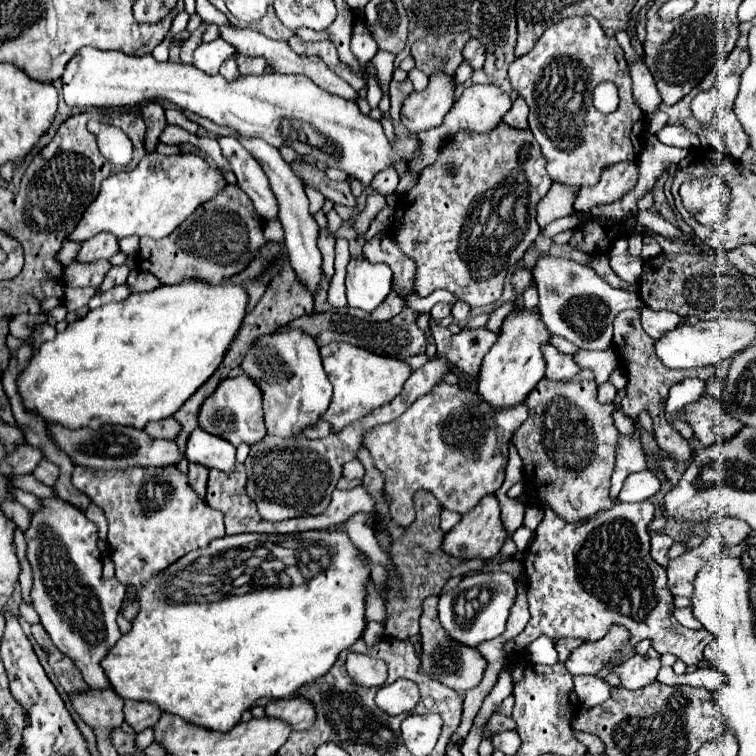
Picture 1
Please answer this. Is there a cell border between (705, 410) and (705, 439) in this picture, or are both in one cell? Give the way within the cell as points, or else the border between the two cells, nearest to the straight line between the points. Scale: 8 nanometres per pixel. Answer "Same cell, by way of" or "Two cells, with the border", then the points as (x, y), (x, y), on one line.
Same cell, by way of (698, 413), (701, 418), (704, 424)

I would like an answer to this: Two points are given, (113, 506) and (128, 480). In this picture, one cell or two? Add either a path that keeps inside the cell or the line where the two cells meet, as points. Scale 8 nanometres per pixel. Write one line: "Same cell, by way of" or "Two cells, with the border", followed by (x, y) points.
Same cell, by way of (116, 492)

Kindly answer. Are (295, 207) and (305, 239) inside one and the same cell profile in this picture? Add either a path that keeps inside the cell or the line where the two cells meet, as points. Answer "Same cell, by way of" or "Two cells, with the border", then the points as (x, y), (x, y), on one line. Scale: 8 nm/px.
Same cell, by way of (306, 239)

